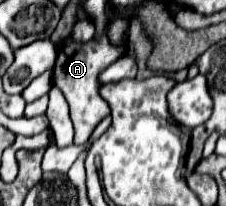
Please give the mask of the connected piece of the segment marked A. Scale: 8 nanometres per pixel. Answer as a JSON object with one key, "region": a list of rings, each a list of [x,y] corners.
{"region":[[[106,28],[100,32],[98,38],[92,38],[88,42],[76,42],[76,40],[68,40],[64,44],[60,44],[58,50],[58,58],[56,58],[56,66],[54,66],[54,74],[52,74],[52,82],[62,90],[66,102],[70,104],[70,118],[74,124],[74,140],[76,144],[82,144],[90,138],[92,130],[96,128],[96,124],[106,118],[110,114],[110,106],[108,102],[100,96],[100,86],[102,82],[98,80],[100,72],[106,70],[112,62],[120,60],[126,54],[126,40],[128,34],[124,34],[124,42],[122,44],[112,44],[108,40]]]}

